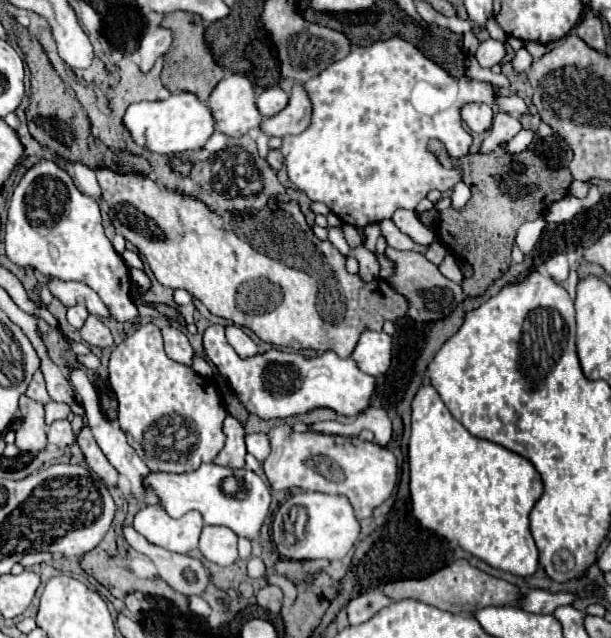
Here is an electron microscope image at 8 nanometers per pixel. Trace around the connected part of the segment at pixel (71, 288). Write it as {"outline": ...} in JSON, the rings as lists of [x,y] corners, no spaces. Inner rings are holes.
{"outline":[[[50,278],[48,282],[48,290],[52,292],[52,296],[56,296],[66,308],[82,304],[88,308],[88,312],[92,316],[102,316],[102,318],[110,318],[108,308],[104,306],[104,302],[100,300],[100,296],[86,286],[84,282],[64,282],[58,278]]]}

